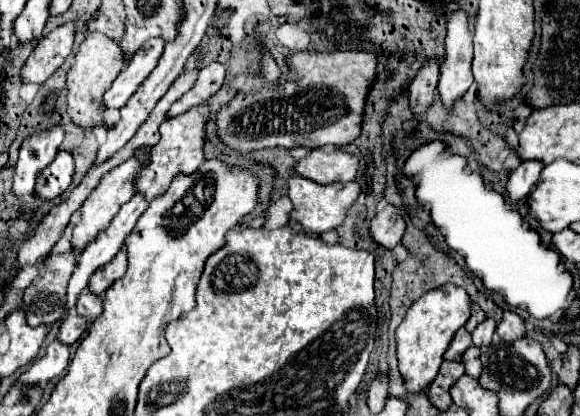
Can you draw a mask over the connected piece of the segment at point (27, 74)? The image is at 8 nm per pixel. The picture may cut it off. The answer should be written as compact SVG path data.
M62 24L56 30L52 30L48 36L44 36L24 62L20 70L22 84L42 84L48 80L70 56L74 44L74 24Z

